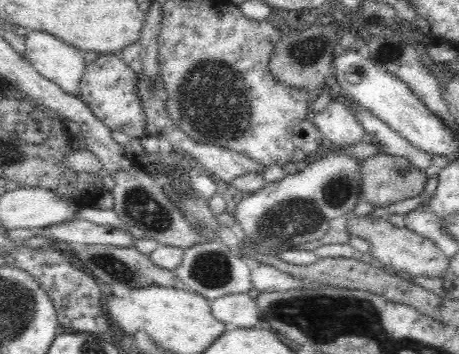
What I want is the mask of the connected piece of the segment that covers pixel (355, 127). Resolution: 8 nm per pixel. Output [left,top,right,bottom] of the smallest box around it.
[310,100,366,149]

